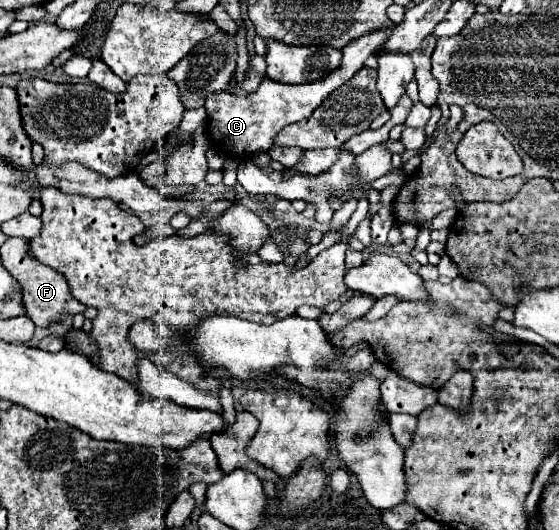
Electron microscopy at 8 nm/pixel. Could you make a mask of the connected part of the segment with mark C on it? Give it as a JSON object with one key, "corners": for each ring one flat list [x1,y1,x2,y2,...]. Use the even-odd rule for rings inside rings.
{"corners":[[385,27,385,29,377,29,371,31,367,35,363,35,361,39,355,39,351,43,347,43,341,53,341,65,331,71,327,77,317,79,313,83,301,83,301,85,285,85,285,83,277,83,269,77,265,77,261,81,261,85,257,87,257,91,253,93,229,93,229,91,215,91,207,97,205,101,205,109,209,115,209,123,213,121,213,129,209,129,213,147,221,153,231,153,231,155,243,155,243,153,255,153,255,151,267,151,271,147,271,141,275,139,275,135,291,123,303,121,307,119,317,105,337,87,341,87,347,79,351,79,357,69,363,67,365,59,373,53,379,51,381,43,385,43,391,33,393,27]]}

